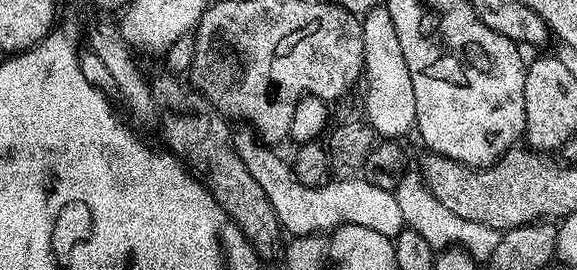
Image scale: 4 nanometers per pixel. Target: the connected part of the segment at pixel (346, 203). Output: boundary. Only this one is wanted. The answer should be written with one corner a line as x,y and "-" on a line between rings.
241,127
236,128
231,135
234,150
247,166
250,175
260,182
260,187
276,212
281,229
291,237
330,232
346,223
360,224
391,239
395,239
405,229
402,211
391,189
386,190
368,180
356,178
360,176
340,176
344,178
338,180
332,178
321,186
302,184
286,158
284,160
262,144
251,127

